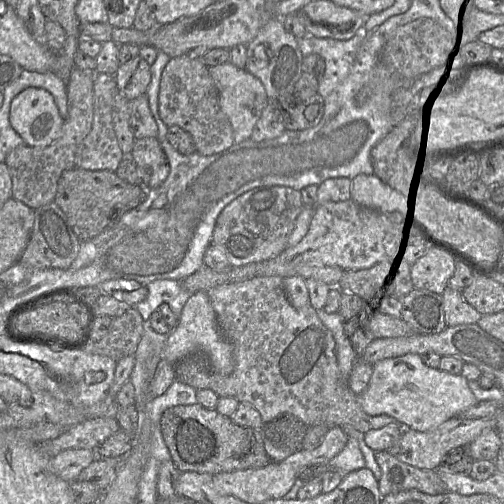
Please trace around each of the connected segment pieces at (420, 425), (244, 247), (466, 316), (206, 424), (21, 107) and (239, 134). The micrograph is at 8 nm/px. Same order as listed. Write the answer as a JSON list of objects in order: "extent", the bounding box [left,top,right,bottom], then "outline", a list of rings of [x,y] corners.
[{"extent":[357,354,478,432],"outline":[[[405,354],[383,359],[373,365],[373,373],[366,390],[357,395],[362,410],[370,416],[388,415],[407,429],[421,432],[432,430],[449,419],[478,403],[469,387],[469,380],[461,374],[451,374],[439,368],[431,368],[422,360],[422,355]]]},{"extent":[211,186,303,267],"outline":[[[262,186],[249,190],[221,211],[211,244],[224,252],[231,267],[273,259],[287,248],[288,238],[303,207],[299,190],[285,186]]]},{"extent":[441,286,482,327],"outline":[[[448,286],[441,296],[448,327],[477,324],[478,320],[482,317],[482,314],[465,300],[462,291]]]},{"extent":[161,403,272,475],"outline":[[[195,403],[166,409],[161,416],[161,432],[171,460],[181,472],[216,475],[223,472],[256,469],[272,462],[262,440],[262,431],[235,424],[230,417]]]},{"extent":[9,87,64,147],"outline":[[[29,87],[16,95],[10,105],[9,121],[29,147],[47,147],[56,140],[64,123],[51,93]]]},{"extent":[209,62,268,143],"outline":[[[230,62],[209,67],[209,74],[218,90],[220,108],[231,123],[234,142],[241,143],[249,139],[262,110],[268,103],[262,82],[246,69],[238,68]]]}]

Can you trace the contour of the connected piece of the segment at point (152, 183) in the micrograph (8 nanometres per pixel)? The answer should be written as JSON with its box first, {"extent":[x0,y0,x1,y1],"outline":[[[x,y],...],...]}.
{"extent":[125,137,169,189],"outline":[[[157,137],[135,139],[131,154],[125,156],[131,156],[134,159],[142,178],[141,186],[144,186],[146,189],[160,186],[169,175],[169,163]]]}

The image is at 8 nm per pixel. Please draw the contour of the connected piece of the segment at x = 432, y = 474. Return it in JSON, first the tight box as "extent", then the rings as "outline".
{"extent":[375,451,447,497],"outline":[[[388,451],[376,452],[375,459],[381,469],[378,484],[382,497],[412,489],[429,495],[447,491],[436,470],[419,469],[400,461]]]}

